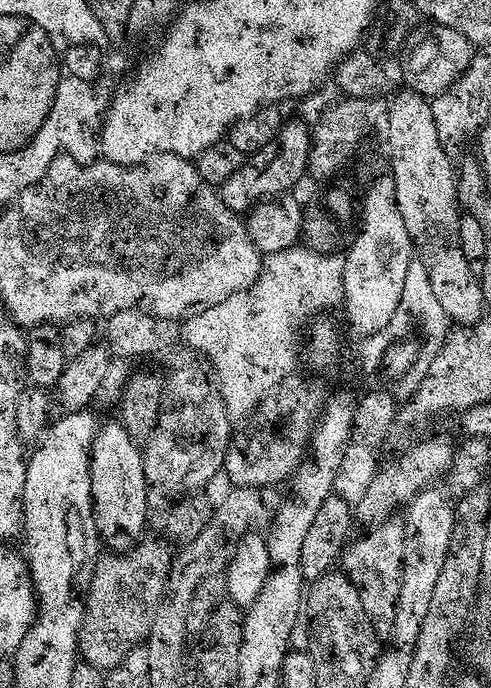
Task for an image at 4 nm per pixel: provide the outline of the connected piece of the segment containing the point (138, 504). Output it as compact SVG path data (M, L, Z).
M119 419L95 429L92 452L88 456L90 470L90 516L96 519L96 532L104 539L105 549L123 554L145 535L150 489L144 473L144 458L137 441L124 429Z

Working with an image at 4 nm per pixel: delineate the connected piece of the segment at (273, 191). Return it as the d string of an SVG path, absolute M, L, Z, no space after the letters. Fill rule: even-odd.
M272 106L263 114L235 120L232 123L232 127L227 129L226 140L232 143L234 147L237 147L243 154L256 152L259 148L266 147L278 135L276 152L272 158L266 152L256 154L251 159L249 157L219 185L220 197L223 198L229 209L238 214L249 211L252 206L265 198L280 196L291 191L291 187L298 183L301 177L304 178L307 173L311 129L308 124L305 125L298 120L292 120L280 130L280 112L278 109L279 107ZM264 114L265 116L260 116Z

